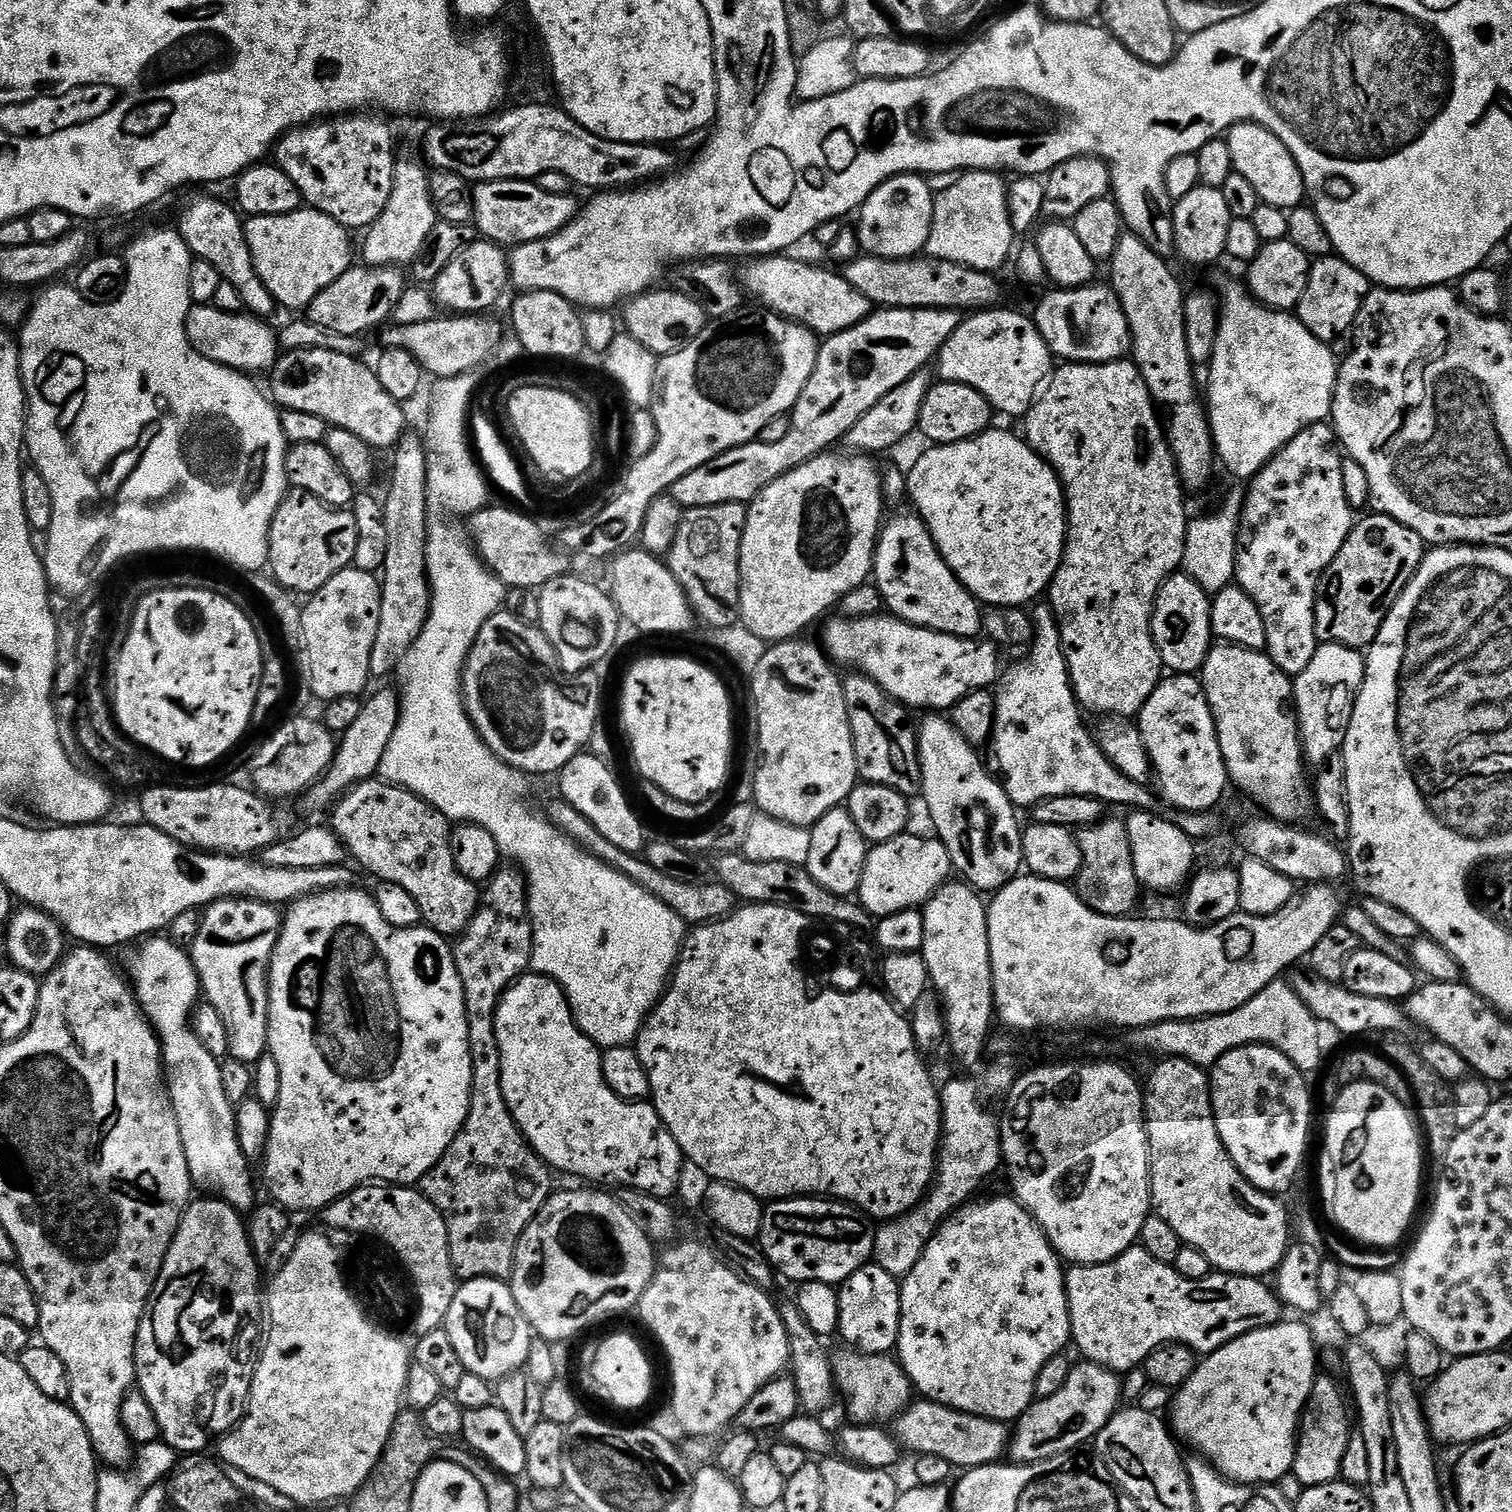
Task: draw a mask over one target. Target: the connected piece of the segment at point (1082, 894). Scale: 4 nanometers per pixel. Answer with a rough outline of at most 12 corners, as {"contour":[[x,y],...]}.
{"contour":[[1128,825],[1078,832],[1074,891],[1100,915],[1137,910],[1142,885]]}

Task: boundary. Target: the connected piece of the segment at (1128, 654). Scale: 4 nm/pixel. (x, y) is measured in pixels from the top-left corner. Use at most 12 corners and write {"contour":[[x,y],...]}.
{"contour":[[1131,359],[1068,362],[1023,421],[1068,506],[1050,585],[1085,709],[1162,679],[1186,489]]}

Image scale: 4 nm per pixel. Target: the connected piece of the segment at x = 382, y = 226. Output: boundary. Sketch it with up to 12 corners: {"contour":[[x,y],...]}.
{"contour":[[397,163],[365,265],[411,265],[438,217],[430,172]]}

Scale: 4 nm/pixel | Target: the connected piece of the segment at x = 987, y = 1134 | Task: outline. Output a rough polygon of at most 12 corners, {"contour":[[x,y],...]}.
{"contour":[[968,1081],[941,1087],[928,1195],[876,1234],[875,1263],[908,1274],[939,1226],[1003,1161],[999,1123]]}

